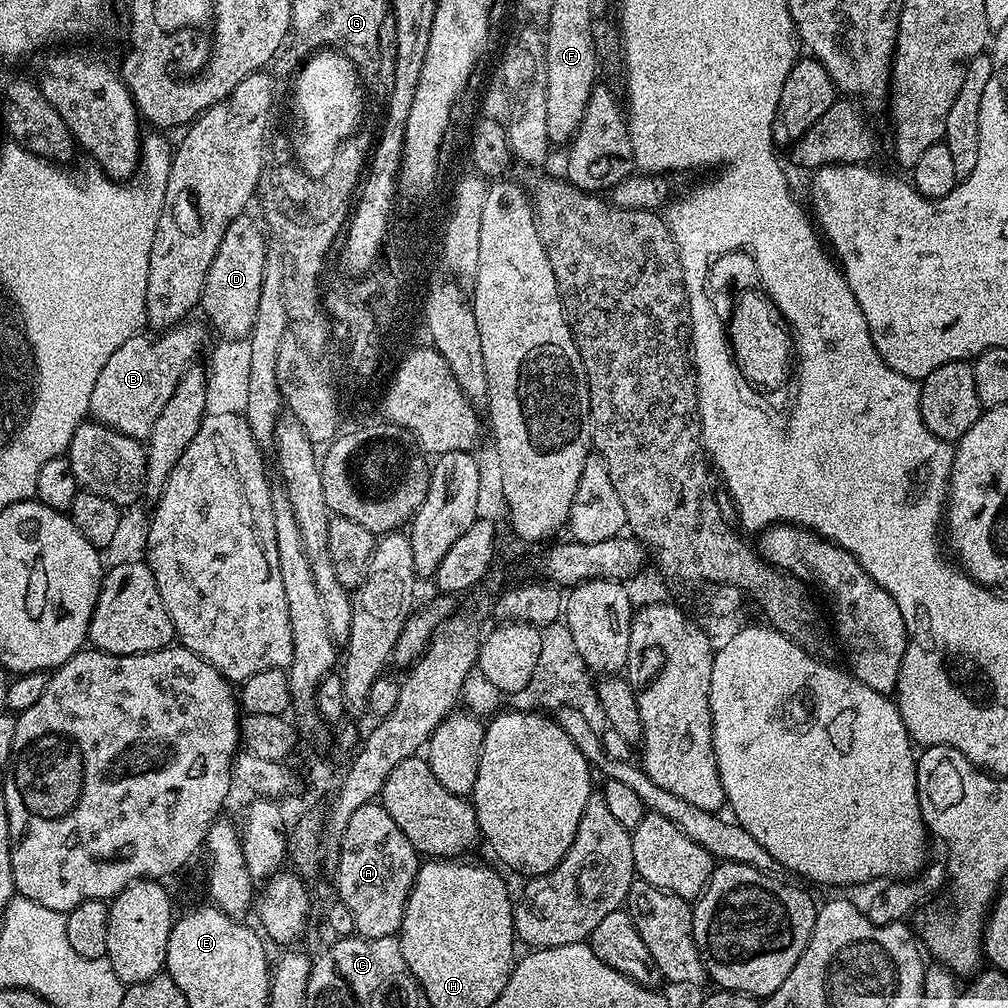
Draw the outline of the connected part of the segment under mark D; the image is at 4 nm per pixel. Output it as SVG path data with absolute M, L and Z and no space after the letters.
M245 214L240 216L234 222L230 222L230 226L226 226L226 234L222 234L222 246L218 246L218 254L214 254L214 262L210 262L210 270L206 274L206 286L202 290L202 298L199 302L199 307L204 308L204 312L208 315L207 323L210 325L212 323L212 328L217 332L219 339L223 340L247 340L249 336L255 330L255 319L258 318L258 304L259 300L262 298L262 288L263 288L263 278L264 271L266 270L266 260L267 260L267 246L265 244L265 233L262 231L261 225L255 224L250 218L251 215Z

